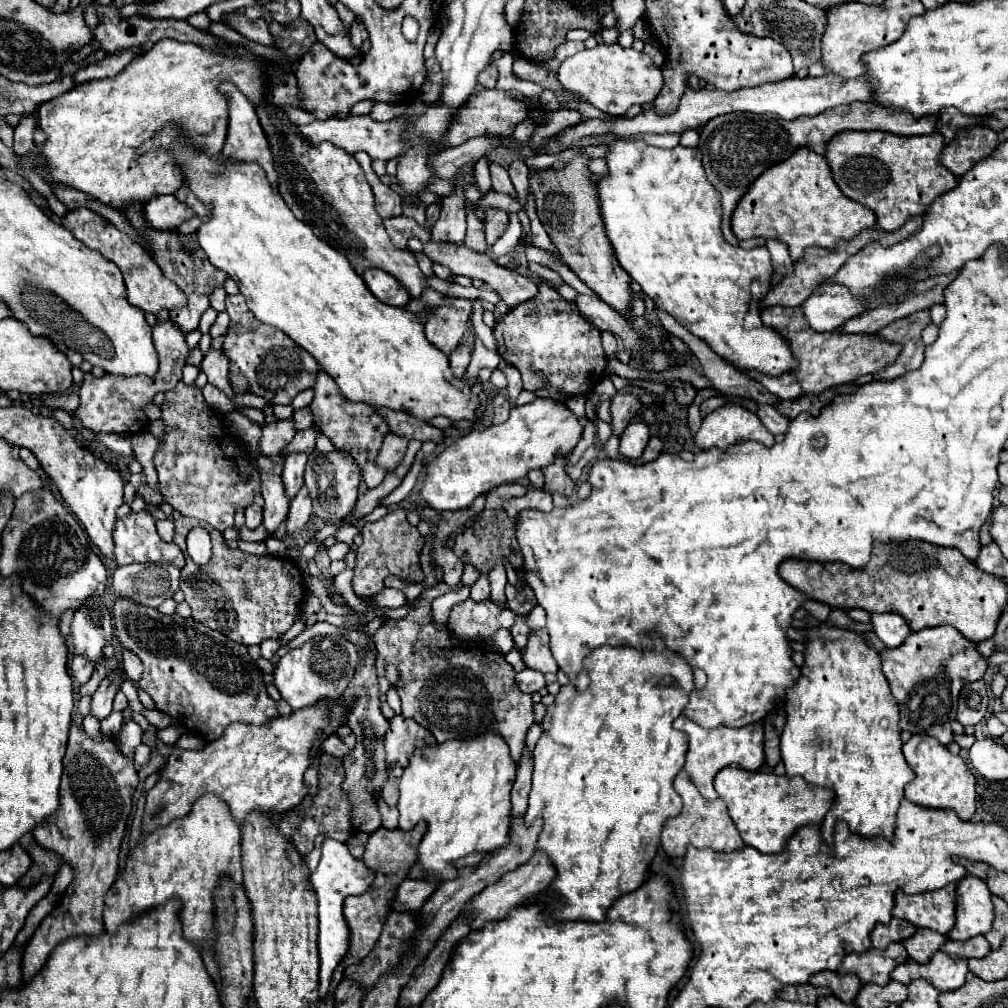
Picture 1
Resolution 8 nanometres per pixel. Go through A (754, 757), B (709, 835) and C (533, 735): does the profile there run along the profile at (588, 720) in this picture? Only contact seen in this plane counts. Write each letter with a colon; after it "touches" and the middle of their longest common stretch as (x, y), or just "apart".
A: touches (682, 731)
B: touches (681, 807)
C: touches (538, 738)

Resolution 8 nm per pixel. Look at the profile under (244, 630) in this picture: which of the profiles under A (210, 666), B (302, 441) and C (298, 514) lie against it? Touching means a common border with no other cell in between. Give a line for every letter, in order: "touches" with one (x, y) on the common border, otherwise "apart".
A: touches (220, 631)
B: apart
C: apart

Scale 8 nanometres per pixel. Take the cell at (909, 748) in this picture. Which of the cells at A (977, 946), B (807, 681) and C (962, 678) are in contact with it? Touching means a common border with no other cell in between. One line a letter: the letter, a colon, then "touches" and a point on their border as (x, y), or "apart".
A: apart
B: touches (910, 767)
C: touches (930, 736)

